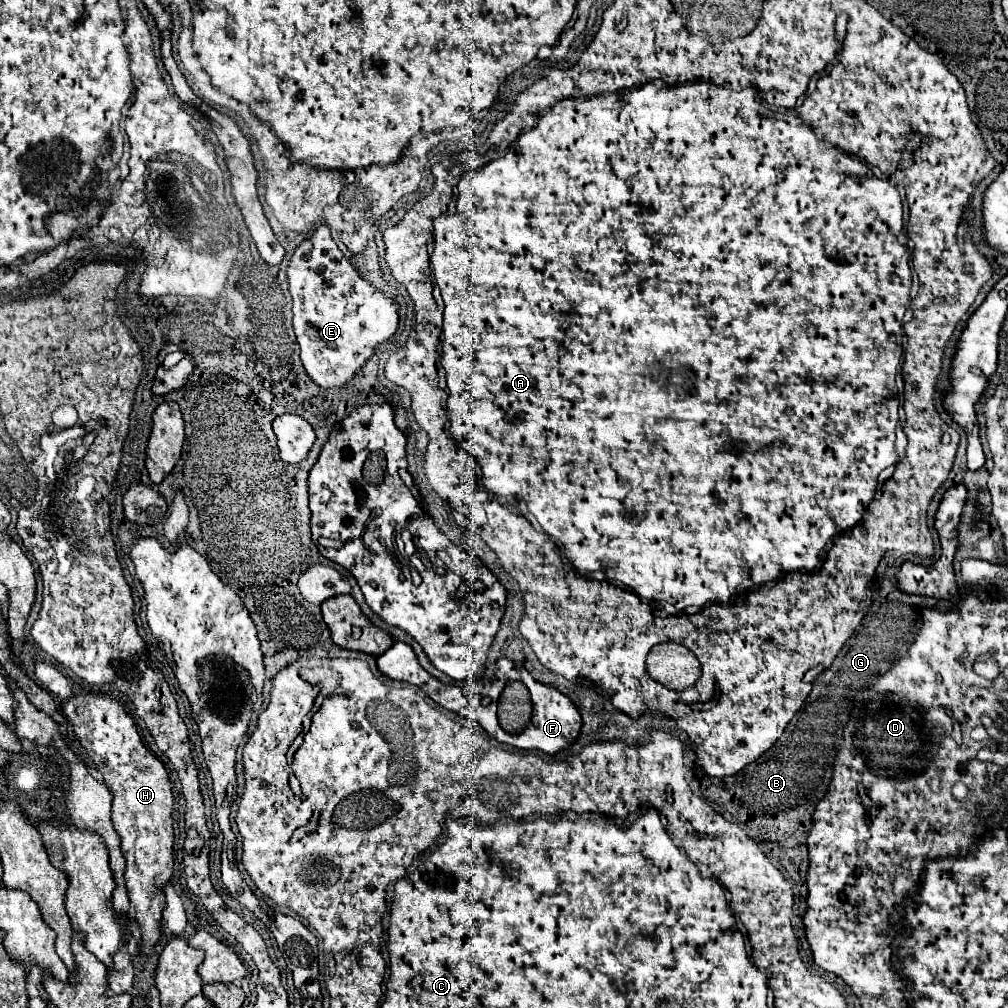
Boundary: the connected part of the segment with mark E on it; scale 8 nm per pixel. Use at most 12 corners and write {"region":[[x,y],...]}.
{"region":[[325,225],[287,279],[303,367],[343,387],[393,337],[397,301]]}

